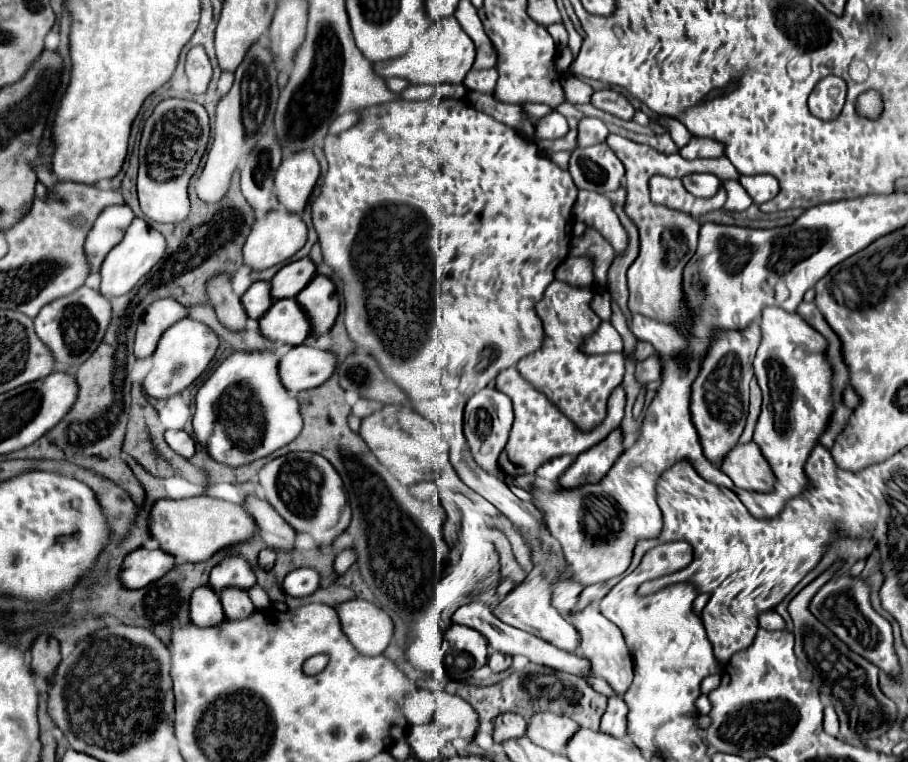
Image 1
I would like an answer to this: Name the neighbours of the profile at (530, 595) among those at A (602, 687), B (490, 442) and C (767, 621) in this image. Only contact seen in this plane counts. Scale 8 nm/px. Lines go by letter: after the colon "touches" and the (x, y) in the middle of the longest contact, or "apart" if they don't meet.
A: apart
B: apart
C: apart

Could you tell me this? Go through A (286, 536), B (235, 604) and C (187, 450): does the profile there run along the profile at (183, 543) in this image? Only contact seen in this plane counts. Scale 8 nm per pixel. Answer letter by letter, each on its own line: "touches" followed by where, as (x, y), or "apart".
A: touches (251, 517)
B: apart
C: apart

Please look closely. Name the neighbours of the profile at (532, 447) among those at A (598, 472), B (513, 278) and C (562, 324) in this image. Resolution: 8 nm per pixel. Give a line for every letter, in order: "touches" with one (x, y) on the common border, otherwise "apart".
A: touches (597, 442)
B: touches (504, 369)
C: touches (560, 409)

